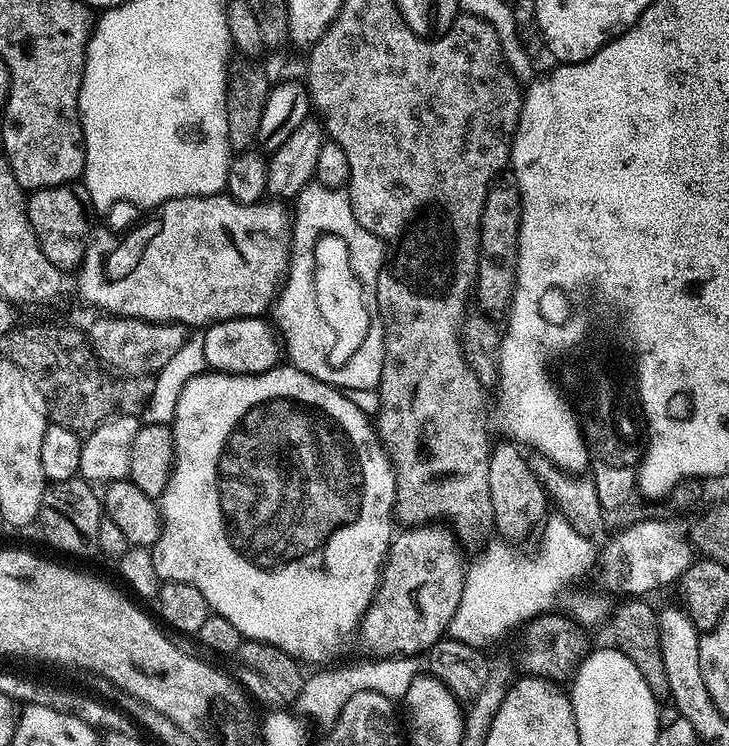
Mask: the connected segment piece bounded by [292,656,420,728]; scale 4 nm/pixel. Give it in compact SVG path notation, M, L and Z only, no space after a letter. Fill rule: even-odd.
M412 656L396 657L377 657L358 665L332 666L322 668L320 672L305 677L302 691L298 698L292 702L293 711L301 717L308 717L316 723L322 725L322 728L329 728L337 720L342 707L356 693L372 692L382 694L391 700L403 699L407 690L410 688L410 682L420 674L418 668L419 659Z

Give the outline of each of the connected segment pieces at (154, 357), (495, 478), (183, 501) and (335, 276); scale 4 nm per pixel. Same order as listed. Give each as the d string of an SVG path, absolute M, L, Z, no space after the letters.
M109 316L99 317L92 323L94 325L92 336L100 356L114 368L144 375L153 375L159 372L162 366L166 366L188 337L187 329L183 325L174 323L150 324L145 320Z
M500 442L497 445L495 443L489 451L489 491L495 531L501 537L516 538L514 536L526 535L536 521L539 523L545 517L548 497L541 483L530 470L526 456L520 452L522 450L519 445L510 442Z
M277 366L259 372L257 376L234 376L231 372L208 370L203 376L190 378L186 390L182 390L182 398L178 398L176 418L170 425L176 443L176 464L172 467L170 482L158 500L160 515L164 518L164 532L160 541L150 549L159 579L164 582L184 580L200 589L209 609L215 615L234 622L234 626L240 628L241 637L278 646L305 665L315 660L323 660L322 664L326 666L339 661L336 659L344 644L351 642L352 635L357 635L360 621L380 584L380 573L383 573L384 561L388 558L387 548L392 544L394 535L396 473L392 471L392 461L380 443L370 416L368 420L367 414L351 399L355 400L341 389L324 384L291 366Z
M325 234L317 240L312 251L310 283L318 310L324 308L323 316L328 316L328 320L332 320L332 328L340 332L340 344L344 344L344 352L348 352L352 344L362 346L362 338L366 338L374 316L370 311L369 301L368 304L364 301L365 285L361 284L360 279L354 274L348 247L346 242L342 242L342 238Z

